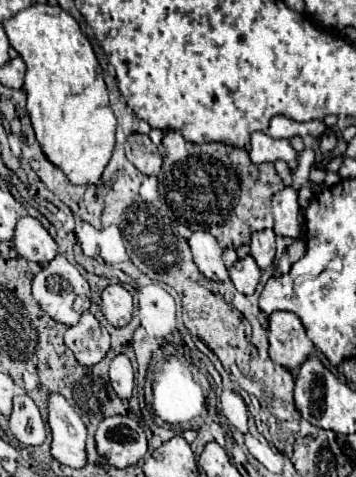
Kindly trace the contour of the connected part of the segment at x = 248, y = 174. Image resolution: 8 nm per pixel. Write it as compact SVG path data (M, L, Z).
M166 131L160 153L164 159L158 173L160 195L178 223L214 235L222 249L238 249L250 243L252 233L272 227L270 201L284 189L274 163L254 165L244 149L226 143L194 145L178 131Z

